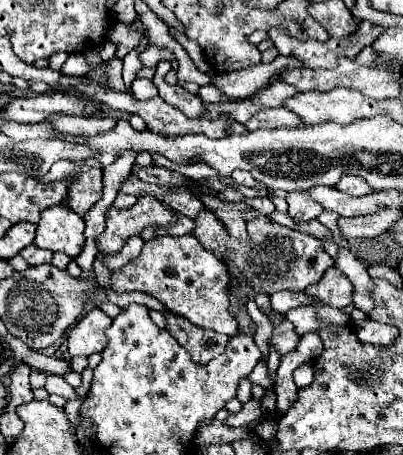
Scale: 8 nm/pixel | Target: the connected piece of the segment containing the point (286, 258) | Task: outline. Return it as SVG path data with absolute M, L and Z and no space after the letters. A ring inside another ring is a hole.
M207 208L201 210L201 212L197 214L197 218L195 218L193 236L205 246L205 250L217 254L219 260L223 260L223 262L225 262L225 260L231 260L231 264L233 264L235 268L239 268L239 270L241 270L241 276L245 278L245 280L235 278L235 280L239 282L237 290L233 290L233 288L229 286L229 300L231 300L231 314L233 314L233 316L235 316L239 310L245 310L247 300L253 298L255 294L261 294L261 292L263 292L263 294L271 296L273 292L279 292L279 290L305 290L307 286L319 282L319 278L325 274L325 270L333 266L333 258L323 250L323 242L321 242L319 238L315 238L315 236L311 236L311 234L307 234L307 232L299 232L299 230L291 230L291 228L287 228L287 226L281 226L281 224L269 220L267 216L259 216L259 218L247 220L247 234L249 234L247 240L233 238L233 236L229 234L229 230L225 228L225 224L223 224L211 210L207 210Z

